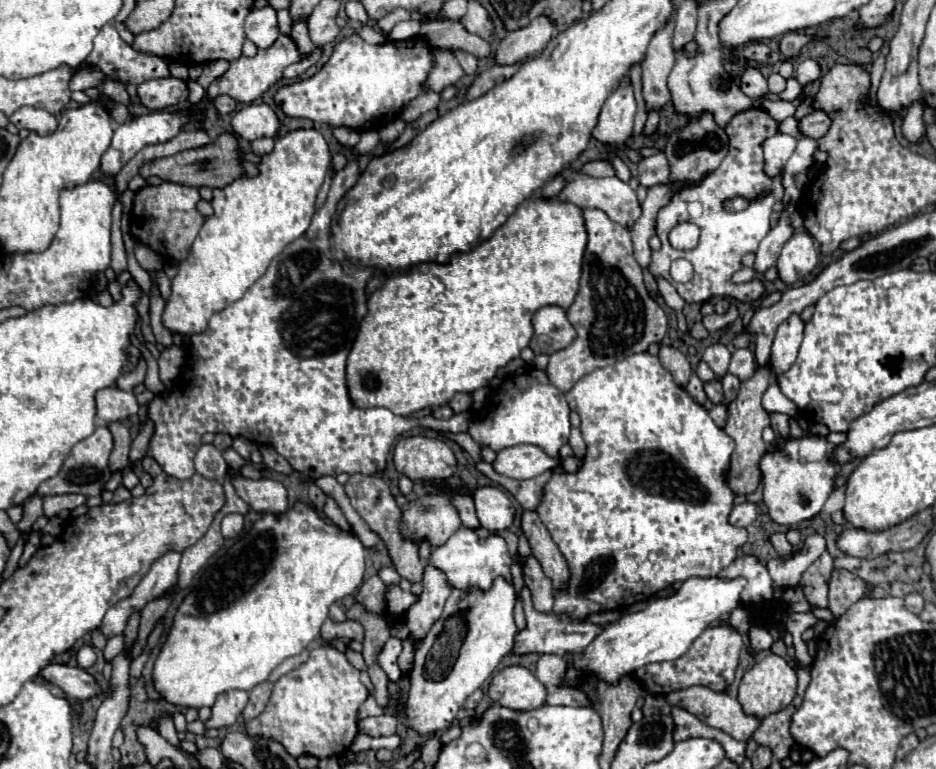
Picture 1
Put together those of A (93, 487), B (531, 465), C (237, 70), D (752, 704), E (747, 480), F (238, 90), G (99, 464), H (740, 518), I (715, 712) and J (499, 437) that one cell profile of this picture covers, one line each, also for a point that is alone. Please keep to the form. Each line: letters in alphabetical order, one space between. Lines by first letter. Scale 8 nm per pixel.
A G
B
C F
D
E
H
I
J

